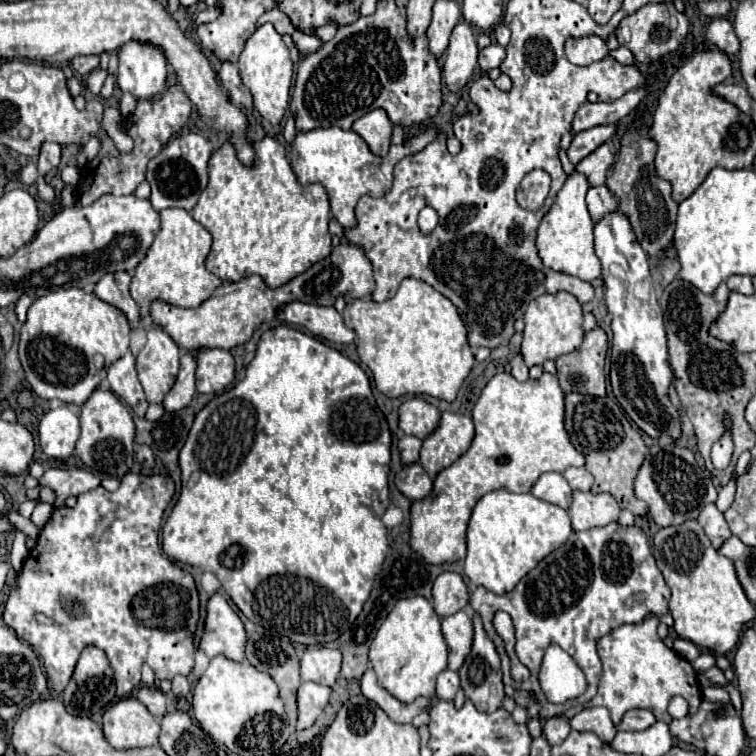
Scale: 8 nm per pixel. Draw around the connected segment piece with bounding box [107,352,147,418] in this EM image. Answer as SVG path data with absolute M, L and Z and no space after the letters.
M127 352L123 358L115 360L109 366L109 370L107 370L107 382L109 382L111 390L121 400L125 400L139 418L145 416L147 400L145 400L141 382L137 378L137 372L135 372L135 356L131 352Z

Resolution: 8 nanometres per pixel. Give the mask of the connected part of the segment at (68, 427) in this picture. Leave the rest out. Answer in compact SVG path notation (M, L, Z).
M67 404L47 410L39 422L39 444L49 458L71 456L79 438L79 418Z

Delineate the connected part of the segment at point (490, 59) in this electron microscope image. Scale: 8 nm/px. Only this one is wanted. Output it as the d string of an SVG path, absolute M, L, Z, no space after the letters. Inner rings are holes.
M497 42L489 44L487 48L479 50L479 66L481 70L491 70L491 68L497 68L501 62L505 60L505 48Z

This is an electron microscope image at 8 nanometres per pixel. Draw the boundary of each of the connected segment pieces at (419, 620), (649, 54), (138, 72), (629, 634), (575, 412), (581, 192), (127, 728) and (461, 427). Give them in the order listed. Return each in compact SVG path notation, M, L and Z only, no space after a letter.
M413 596L397 602L369 646L369 662L379 684L397 700L413 702L419 696L433 698L435 678L447 668L447 646L441 634L441 620L427 598Z
M661 2L661 4L645 4L635 14L625 16L615 34L619 44L625 44L635 54L637 62L649 64L659 60L663 54L677 50L681 40L687 36L687 30L689 30L687 16L683 12L677 12L673 4Z
M129 40L119 48L117 76L117 86L123 92L129 90L135 98L153 98L165 88L165 52L149 42Z
M651 618L641 624L623 624L611 634L603 636L597 642L597 652L603 662L603 676L599 682L597 696L587 704L589 706L605 706L611 712L613 722L619 722L627 710L643 708L655 714L661 722L671 722L667 712L669 700L679 694L689 702L689 712L695 714L699 704L703 702L701 688L697 682L697 672L693 666L679 656L675 650L669 650L657 634L657 620Z
M577 392L565 394L565 430L571 444L585 456L585 468L595 476L591 492L609 492L621 508L631 510L635 516L645 516L647 506L633 492L633 478L647 454L647 446L619 404L611 398L583 396Z
M573 170L563 188L557 192L553 206L549 212L543 216L537 228L537 250L539 258L543 260L545 266L565 272L571 276L577 276L585 282L593 282L595 278L601 276L601 262L593 254L593 220L591 214L585 206L585 190L589 188L589 182L583 174Z
M129 696L103 712L103 734L105 740L119 750L155 746L159 722L135 696Z
M443 412L439 426L423 440L419 464L435 478L439 470L453 464L473 440L473 422L463 414Z

